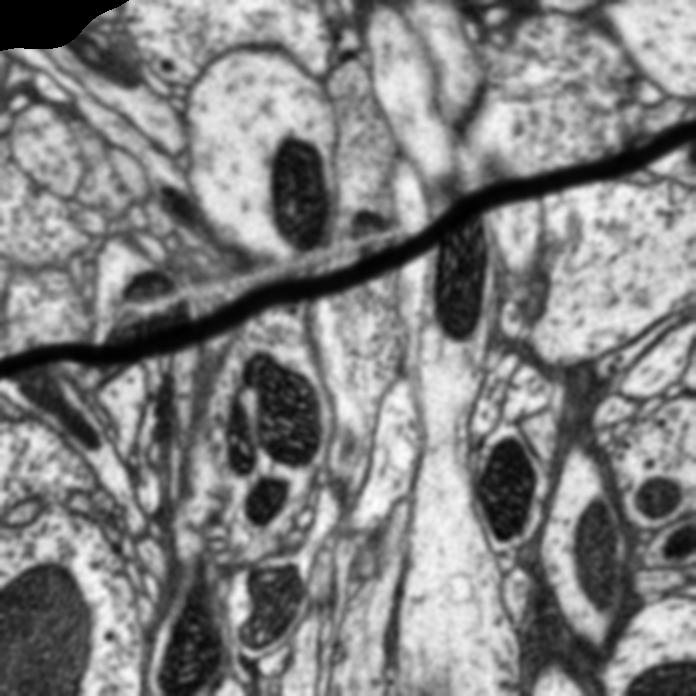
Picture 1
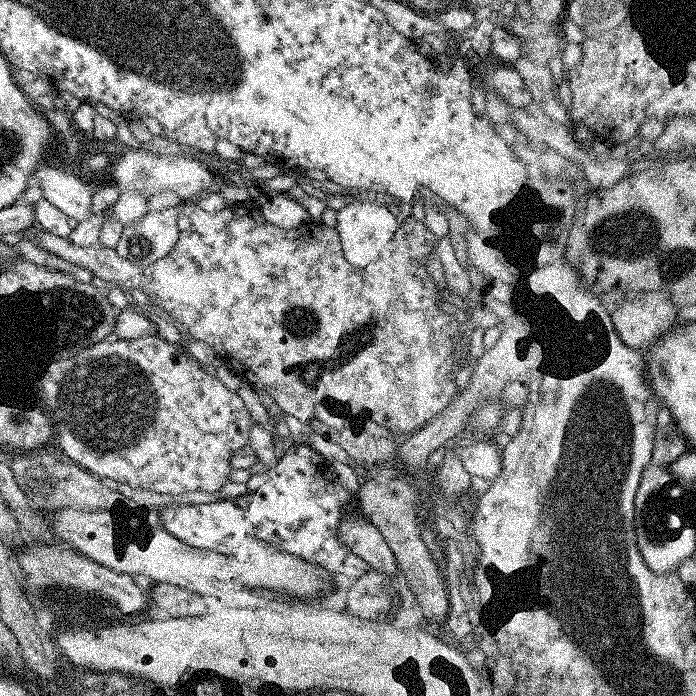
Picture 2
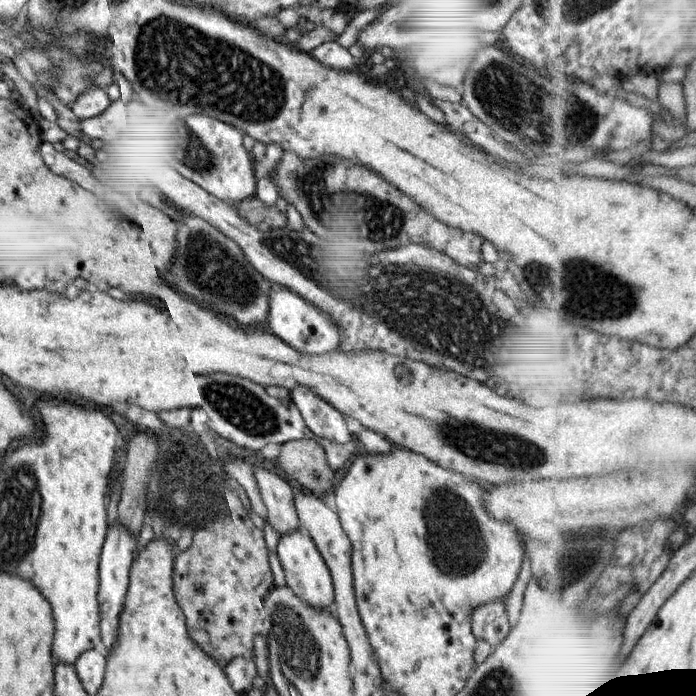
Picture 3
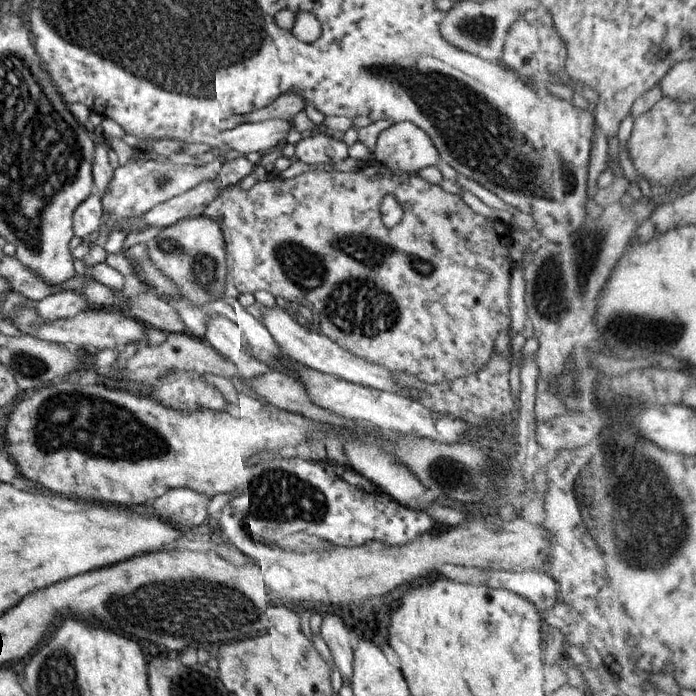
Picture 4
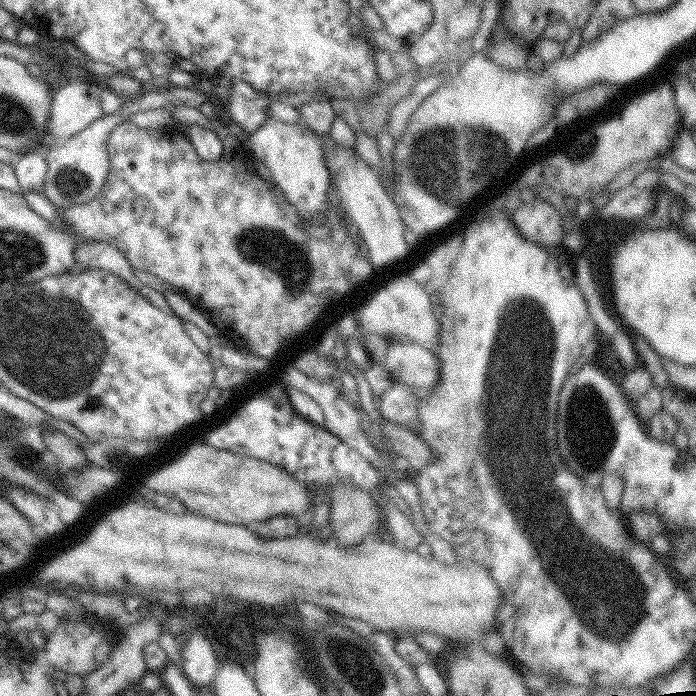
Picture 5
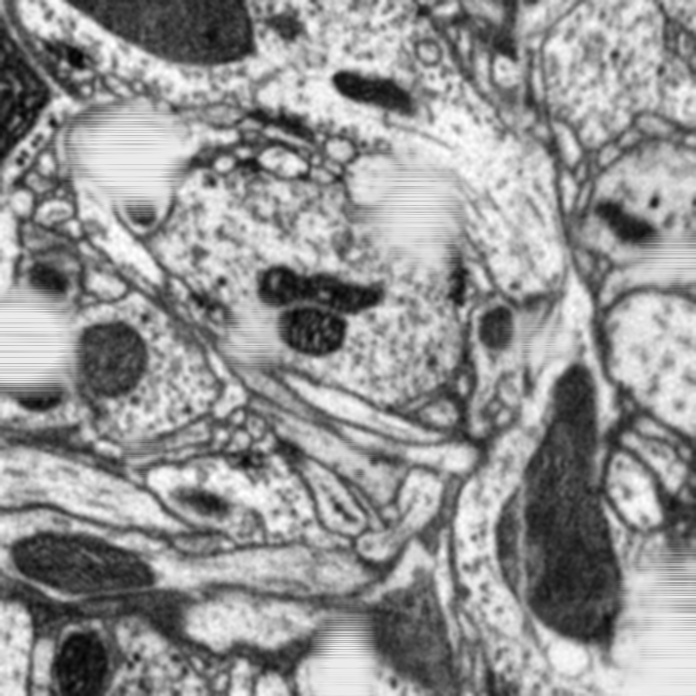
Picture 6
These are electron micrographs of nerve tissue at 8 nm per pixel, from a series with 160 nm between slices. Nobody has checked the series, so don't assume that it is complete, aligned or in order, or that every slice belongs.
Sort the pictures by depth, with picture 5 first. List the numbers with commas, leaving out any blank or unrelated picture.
5, 2, 6, 4, 1, 3

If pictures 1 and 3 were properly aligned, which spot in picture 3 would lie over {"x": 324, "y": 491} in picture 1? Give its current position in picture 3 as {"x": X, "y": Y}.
{"x": 282, "y": 235}

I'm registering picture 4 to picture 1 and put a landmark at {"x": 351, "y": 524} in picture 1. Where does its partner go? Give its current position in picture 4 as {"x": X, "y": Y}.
{"x": 264, "y": 338}

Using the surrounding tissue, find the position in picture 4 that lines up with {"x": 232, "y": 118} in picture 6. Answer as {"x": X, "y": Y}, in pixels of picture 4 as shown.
{"x": 255, "y": 120}

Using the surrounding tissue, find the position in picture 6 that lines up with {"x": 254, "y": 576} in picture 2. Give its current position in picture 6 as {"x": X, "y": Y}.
{"x": 241, "y": 557}

